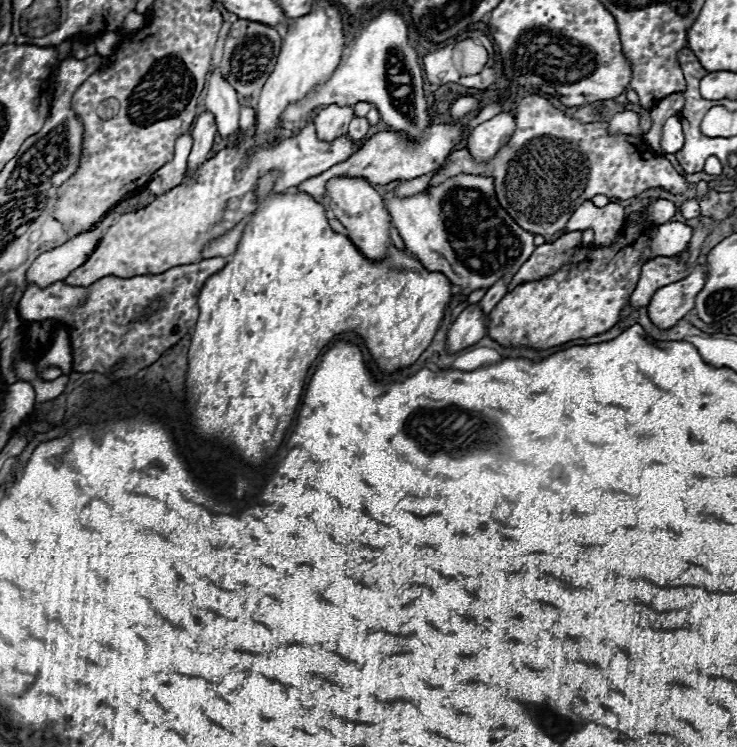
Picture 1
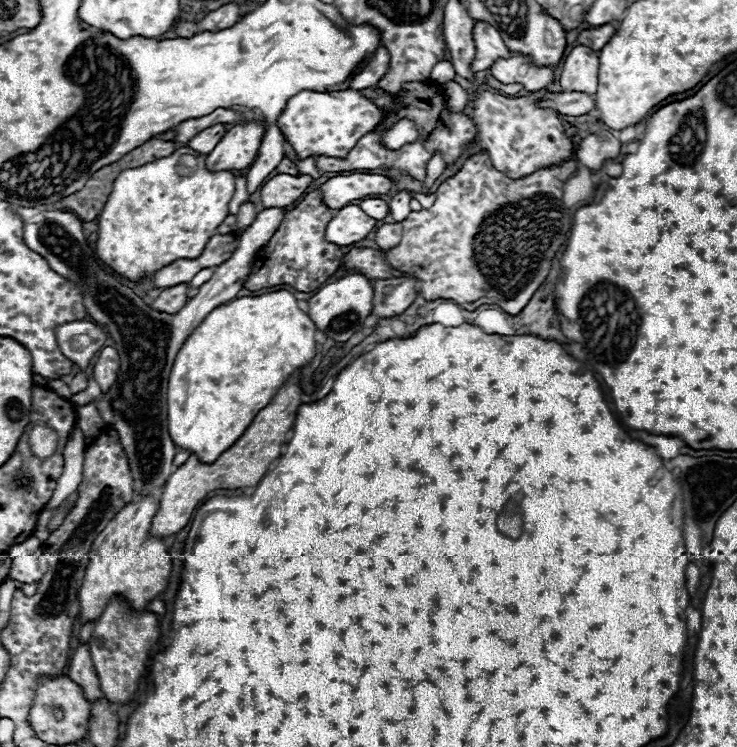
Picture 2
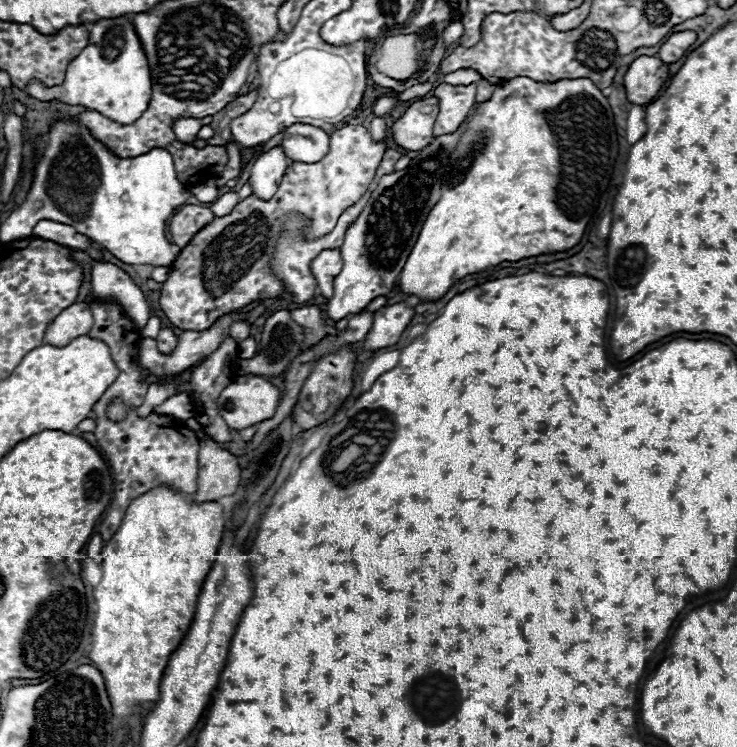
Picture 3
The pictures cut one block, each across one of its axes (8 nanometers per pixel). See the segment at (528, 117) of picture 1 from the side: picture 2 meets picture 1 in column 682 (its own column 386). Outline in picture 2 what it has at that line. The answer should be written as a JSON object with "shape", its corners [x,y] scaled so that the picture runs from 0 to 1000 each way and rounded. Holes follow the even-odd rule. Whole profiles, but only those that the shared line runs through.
{"shape":[[[480,230],[472,236],[453,236],[434,249],[437,270],[445,278],[461,281],[467,273],[478,273],[486,265],[499,265],[505,260],[524,260],[535,249],[532,238],[518,233]]]}

